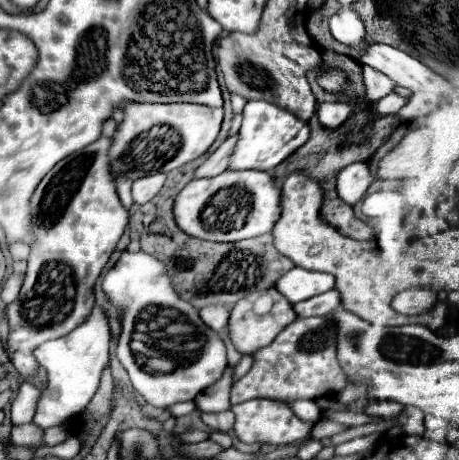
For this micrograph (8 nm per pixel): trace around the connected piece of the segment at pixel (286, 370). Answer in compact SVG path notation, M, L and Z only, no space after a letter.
M297 317L287 325L271 345L253 355L251 371L231 387L231 405L257 397L279 399L319 399L339 393L347 379L335 361L335 325L327 317Z

